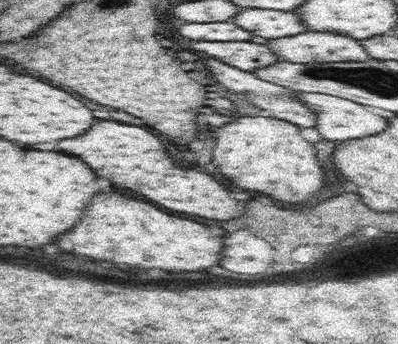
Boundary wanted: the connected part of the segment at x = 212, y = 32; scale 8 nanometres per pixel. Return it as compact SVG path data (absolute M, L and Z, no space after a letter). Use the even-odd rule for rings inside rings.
M185 23L177 29L185 39L193 41L249 41L253 35L239 29L235 23Z

